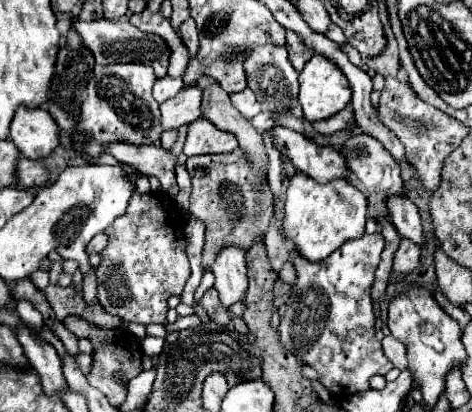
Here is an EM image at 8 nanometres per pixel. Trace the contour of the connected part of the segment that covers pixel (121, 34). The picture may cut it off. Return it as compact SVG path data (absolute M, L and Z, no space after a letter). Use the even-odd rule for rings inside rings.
M93 20L93 22L75 22L73 24L77 34L81 36L85 48L93 52L93 58L97 64L115 64L115 62L137 62L151 66L155 70L157 78L167 76L167 66L169 66L169 48L163 42L163 38L155 34L141 32L135 28L129 20ZM143 56L147 56L143 60Z

